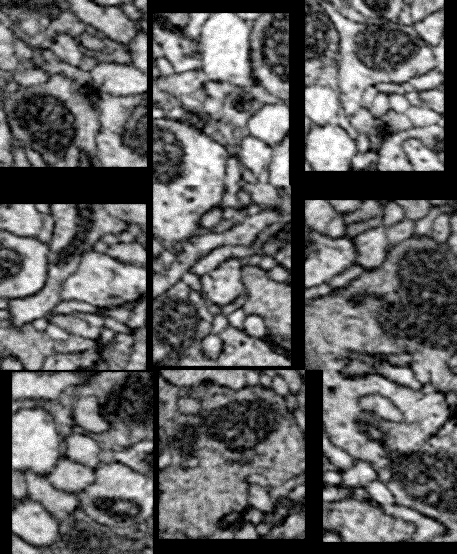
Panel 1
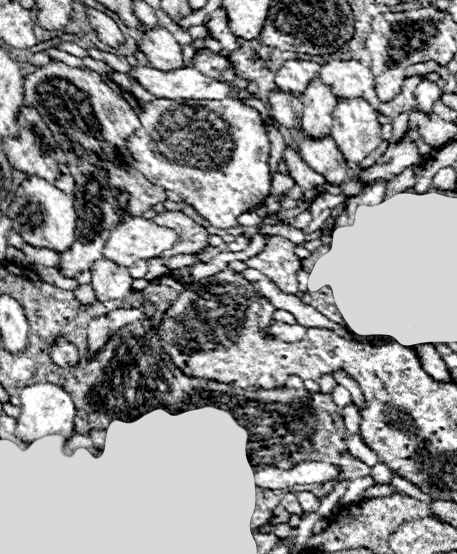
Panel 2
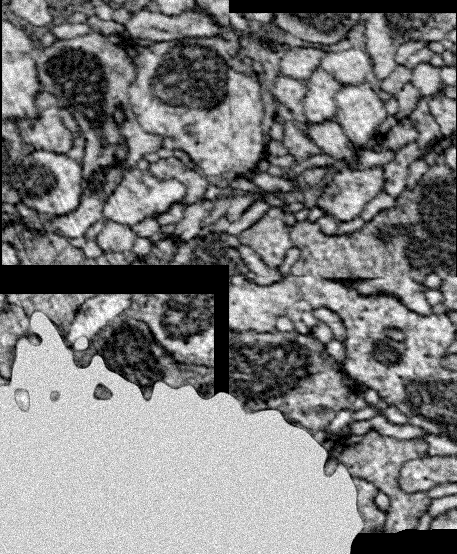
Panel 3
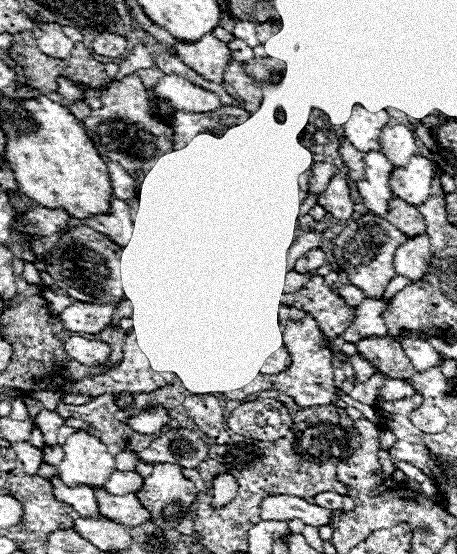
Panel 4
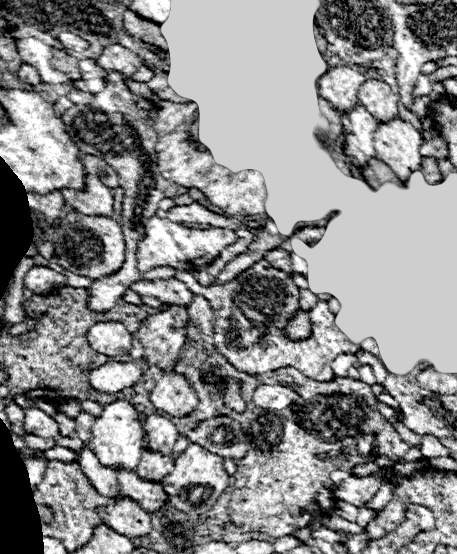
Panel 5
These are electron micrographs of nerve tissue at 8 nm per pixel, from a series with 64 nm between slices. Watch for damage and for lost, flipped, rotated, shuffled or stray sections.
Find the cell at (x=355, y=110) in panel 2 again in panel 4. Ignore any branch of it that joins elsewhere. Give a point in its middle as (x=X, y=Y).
(x=413, y=184)

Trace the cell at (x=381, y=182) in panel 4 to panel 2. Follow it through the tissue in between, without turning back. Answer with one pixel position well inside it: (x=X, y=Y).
(x=319, y=102)

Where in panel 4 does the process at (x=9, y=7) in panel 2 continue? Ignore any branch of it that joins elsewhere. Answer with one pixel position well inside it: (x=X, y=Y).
(x=50, y=39)

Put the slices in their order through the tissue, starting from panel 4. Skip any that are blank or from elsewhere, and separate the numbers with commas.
4, 5, 1, 3, 2

